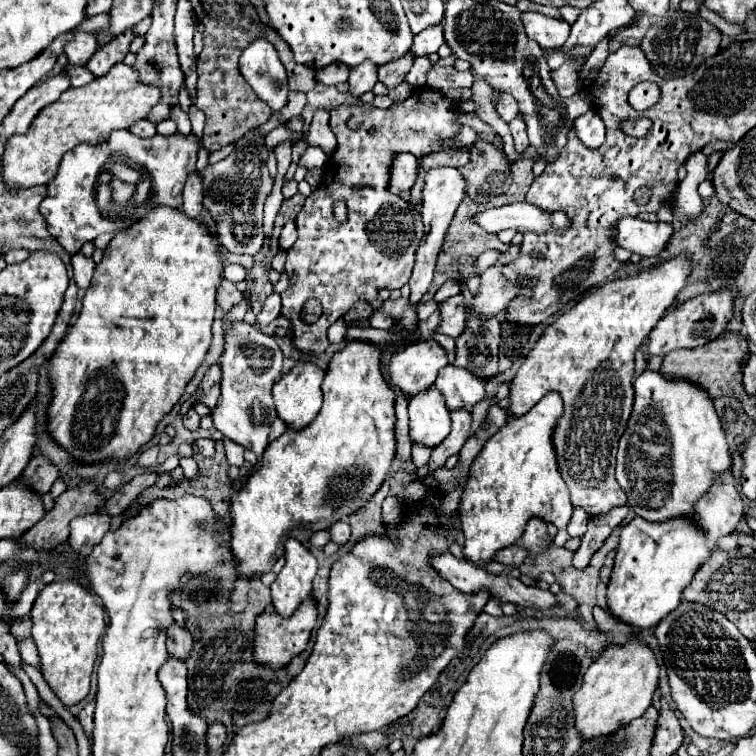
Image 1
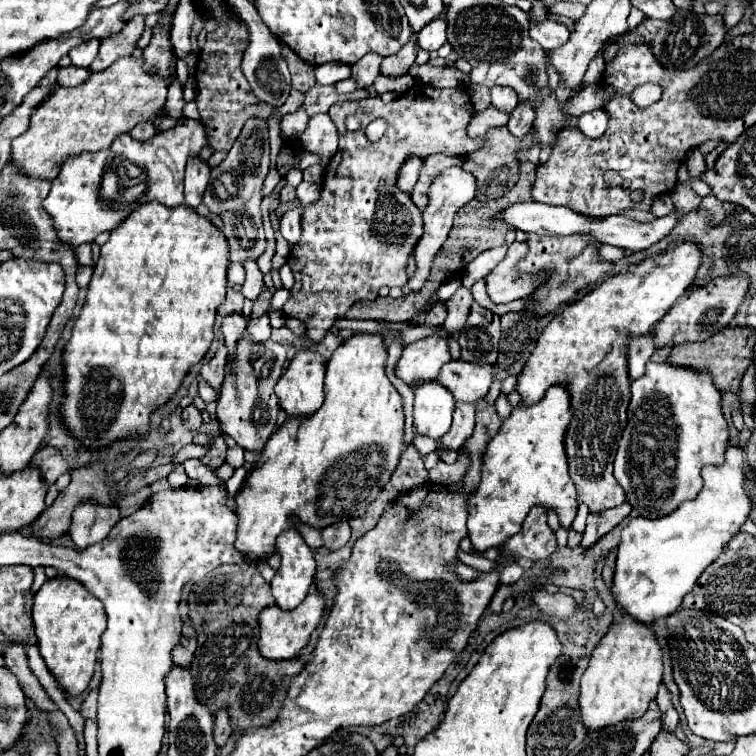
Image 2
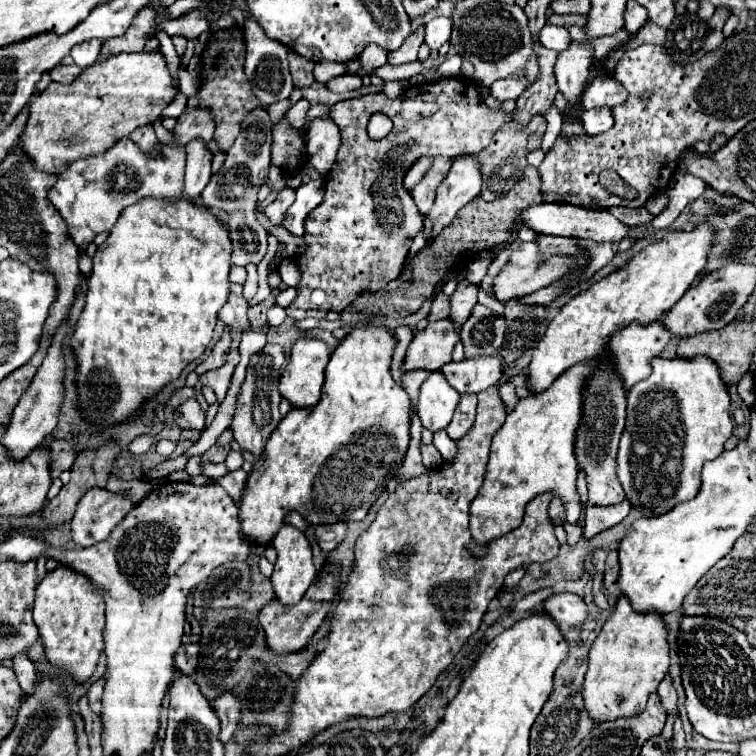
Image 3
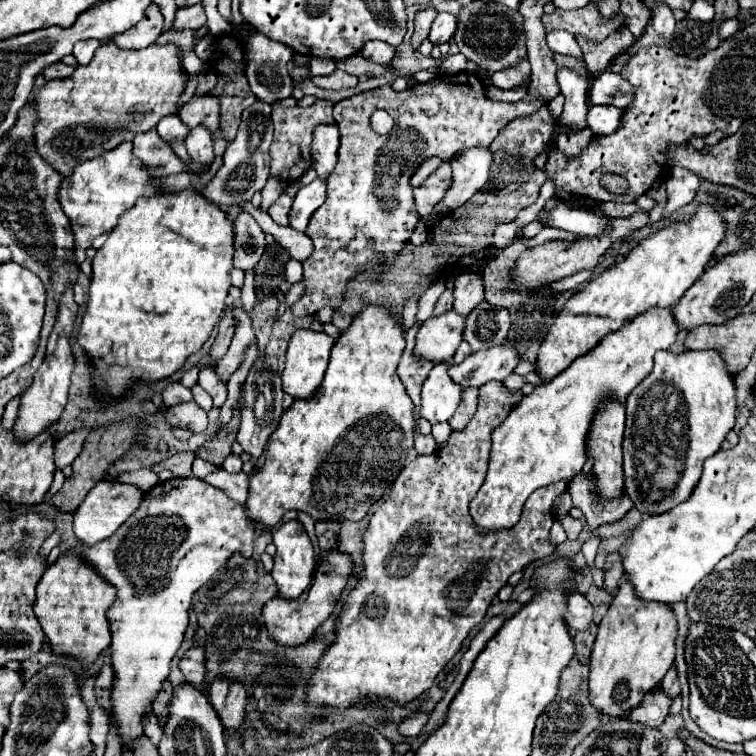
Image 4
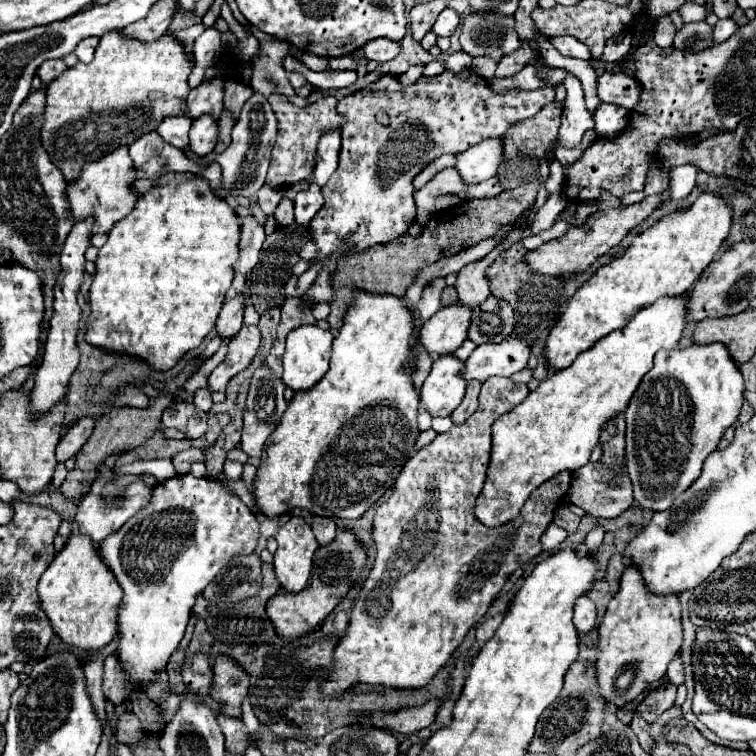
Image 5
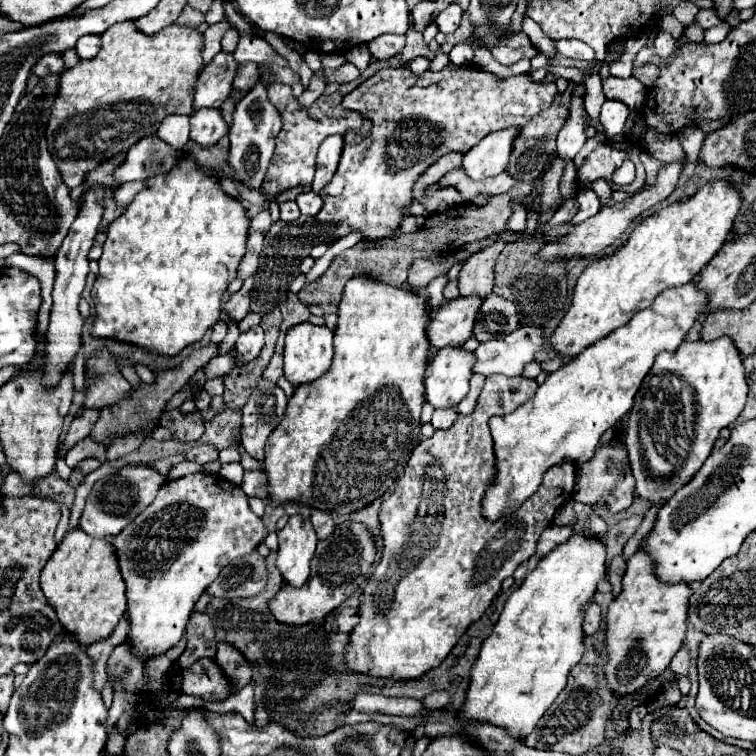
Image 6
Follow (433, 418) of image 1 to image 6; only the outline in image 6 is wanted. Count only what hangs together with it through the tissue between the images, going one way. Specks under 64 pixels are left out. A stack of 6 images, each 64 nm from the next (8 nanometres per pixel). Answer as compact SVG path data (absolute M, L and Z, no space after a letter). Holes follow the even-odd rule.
M464 348L438 350L426 370L426 402L430 402L434 408L456 406L468 394L472 360L474 352Z

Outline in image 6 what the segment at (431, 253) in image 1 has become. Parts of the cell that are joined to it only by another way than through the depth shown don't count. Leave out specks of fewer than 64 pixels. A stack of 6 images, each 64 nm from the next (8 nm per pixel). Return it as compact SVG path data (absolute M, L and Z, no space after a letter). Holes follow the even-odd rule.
M520 126L504 128L500 132L490 132L476 144L476 148L464 154L464 172L472 180L484 180L488 176L496 176L508 168L508 160L512 154L512 144L516 140L516 132Z

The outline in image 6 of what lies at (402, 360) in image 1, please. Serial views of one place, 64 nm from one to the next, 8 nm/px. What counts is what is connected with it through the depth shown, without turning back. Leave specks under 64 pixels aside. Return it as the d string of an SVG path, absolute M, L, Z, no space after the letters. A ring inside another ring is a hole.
M460 296L442 304L428 324L428 340L432 342L432 348L440 350L444 346L462 346L472 336L480 304L480 296Z

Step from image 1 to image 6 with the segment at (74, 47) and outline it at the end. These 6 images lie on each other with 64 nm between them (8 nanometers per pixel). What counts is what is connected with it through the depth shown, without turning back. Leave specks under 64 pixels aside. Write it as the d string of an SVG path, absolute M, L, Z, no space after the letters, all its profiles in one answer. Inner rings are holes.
M86 34L76 42L76 52L80 58L90 60L100 52L100 36L98 34Z

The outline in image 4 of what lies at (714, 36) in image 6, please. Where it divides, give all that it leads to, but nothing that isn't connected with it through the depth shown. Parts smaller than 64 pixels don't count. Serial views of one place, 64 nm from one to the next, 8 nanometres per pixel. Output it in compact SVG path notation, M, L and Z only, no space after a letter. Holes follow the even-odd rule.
M732 18L732 20L724 20L724 22L720 24L720 28L718 28L720 40L730 38L730 36L732 36L736 30L738 30L738 20L736 20L736 18Z

